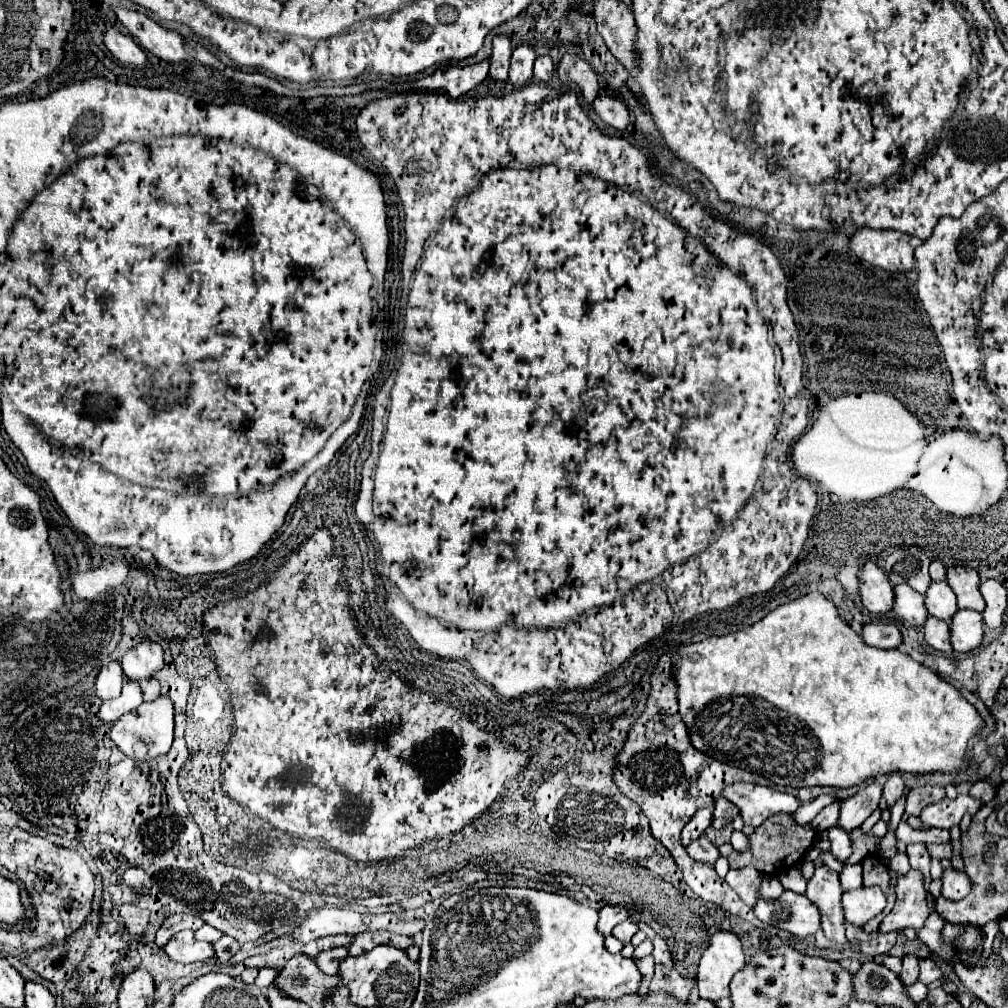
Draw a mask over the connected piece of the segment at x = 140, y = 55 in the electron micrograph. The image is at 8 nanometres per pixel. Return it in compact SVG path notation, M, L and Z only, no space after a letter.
M108 28L104 32L104 46L112 52L114 58L118 58L124 64L134 64L134 66L148 64L144 50L128 34L122 34L118 28Z

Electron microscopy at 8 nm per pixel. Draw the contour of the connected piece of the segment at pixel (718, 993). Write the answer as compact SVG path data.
M722 930L710 938L698 966L700 998L718 1000L730 994L732 976L744 966L742 944L736 934Z

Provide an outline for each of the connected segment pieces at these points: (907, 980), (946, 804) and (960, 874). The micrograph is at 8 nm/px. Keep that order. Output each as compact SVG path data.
M906 954L902 958L902 972L900 972L900 980L904 984L914 984L918 980L918 958L914 954Z
M958 794L956 800L942 798L940 802L926 806L918 814L918 820L922 820L924 824L930 824L934 828L952 828L952 826L960 824L960 820L966 812L976 814L980 810L980 806L982 806L982 802L974 800L972 796Z
M944 868L942 882L946 882L946 898L950 900L960 900L970 892L970 880L964 870Z

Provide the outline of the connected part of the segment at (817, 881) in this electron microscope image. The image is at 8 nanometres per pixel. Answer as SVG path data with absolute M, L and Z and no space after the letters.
M816 868L814 876L808 880L806 896L818 906L822 914L822 930L826 938L838 944L846 944L844 936L844 916L842 916L842 886L838 872L830 868Z

